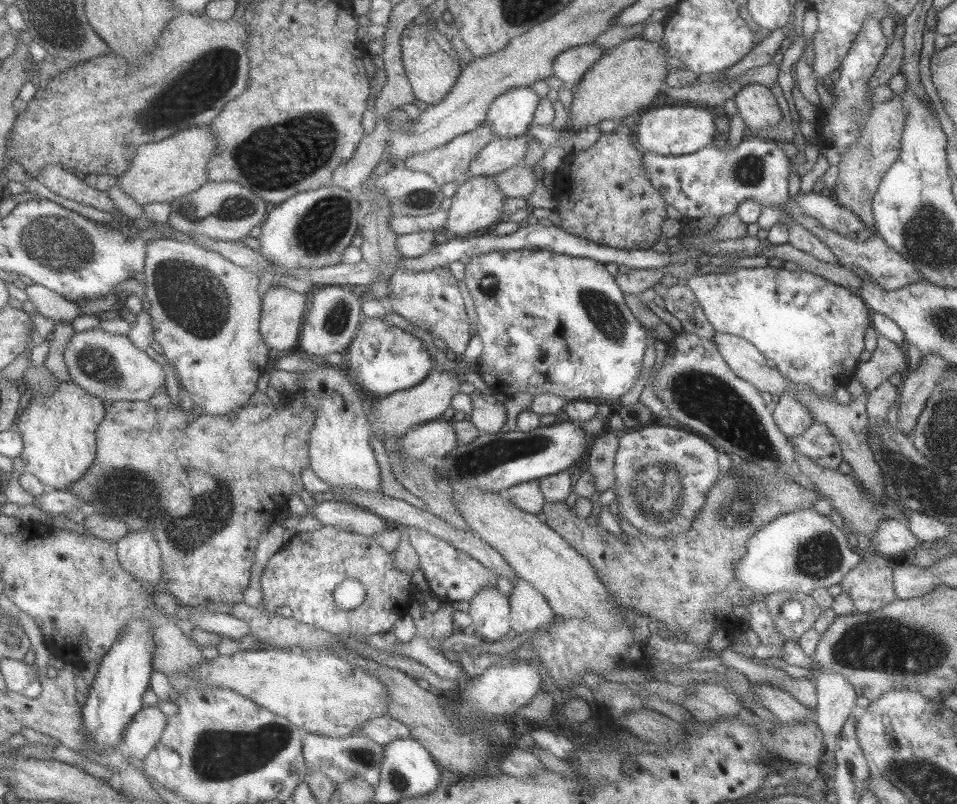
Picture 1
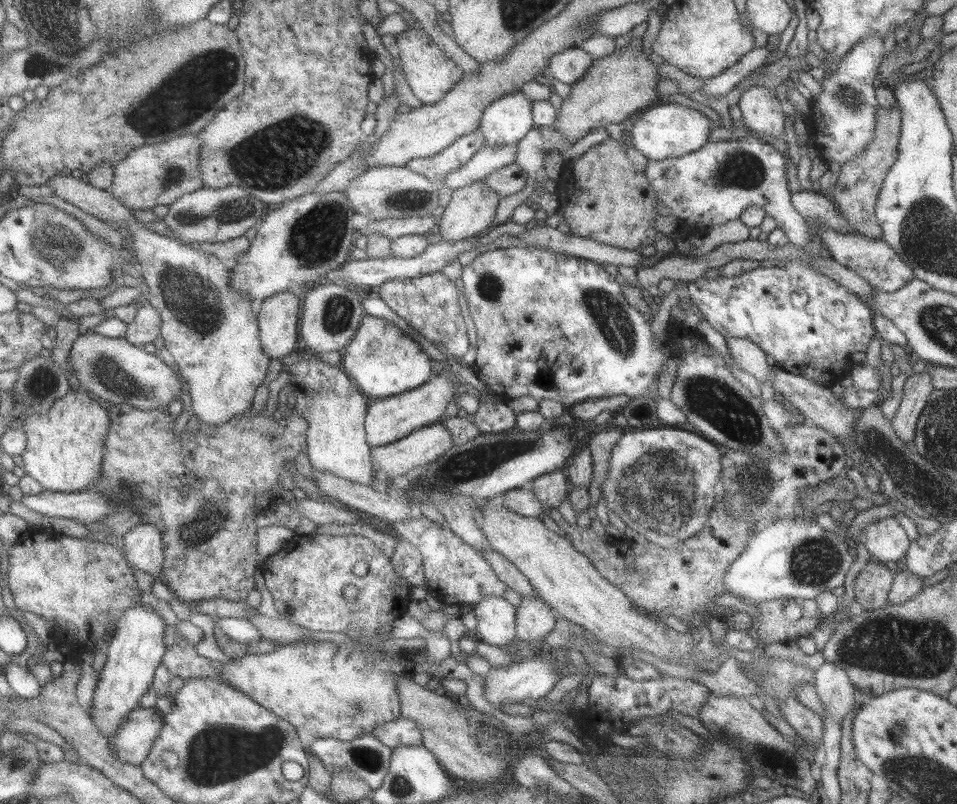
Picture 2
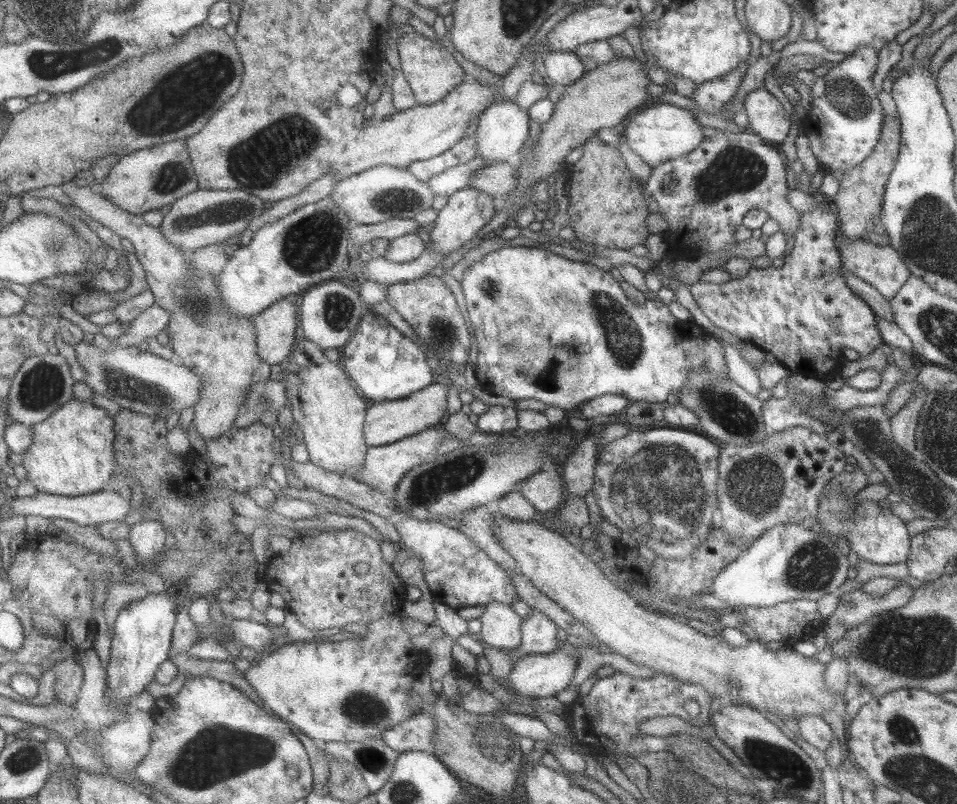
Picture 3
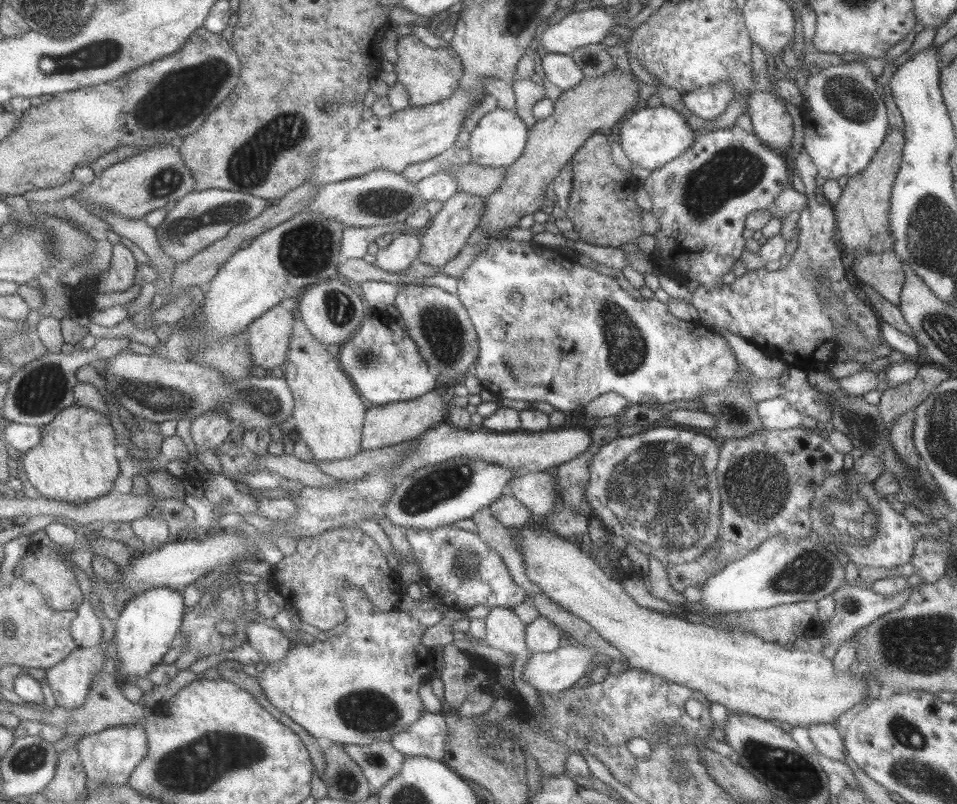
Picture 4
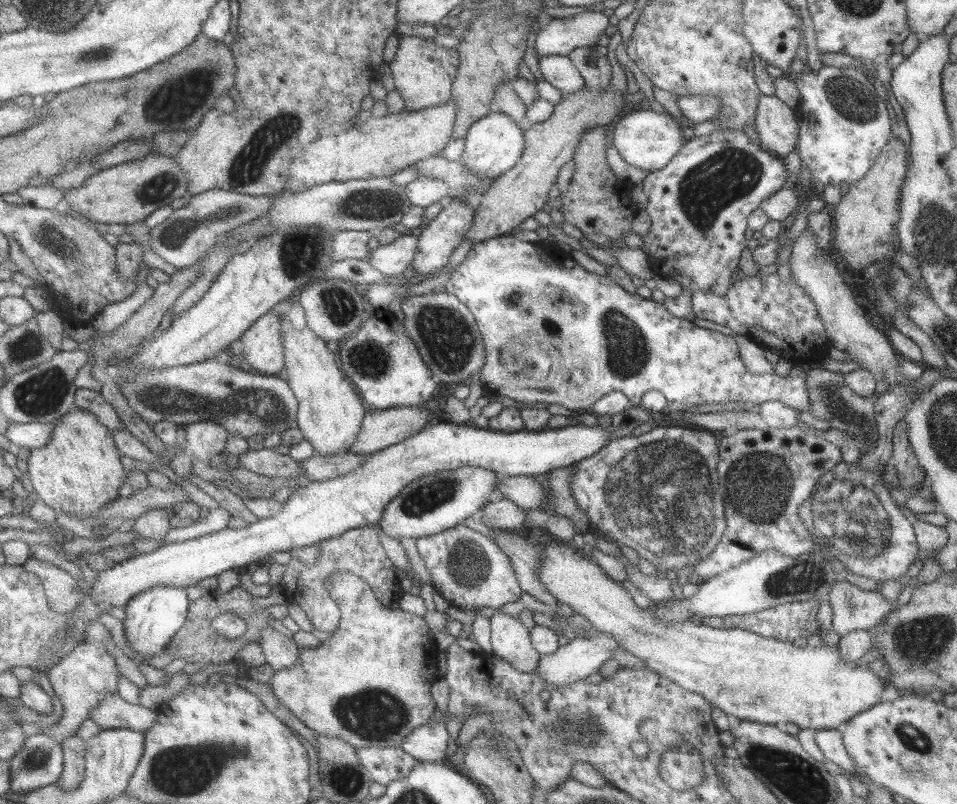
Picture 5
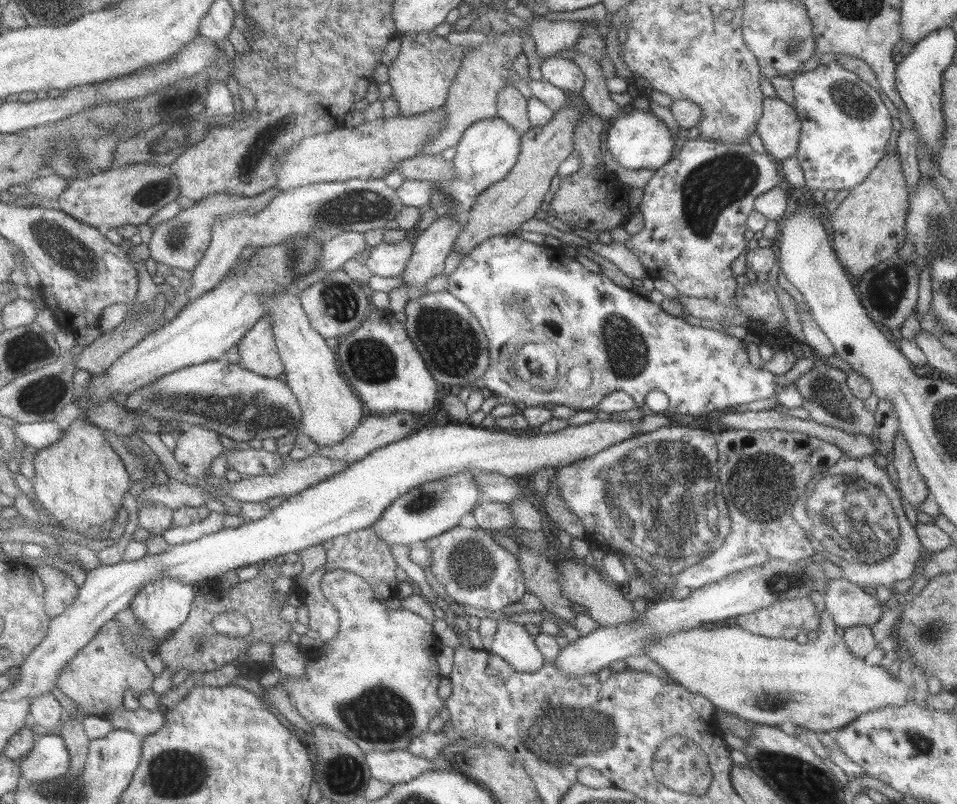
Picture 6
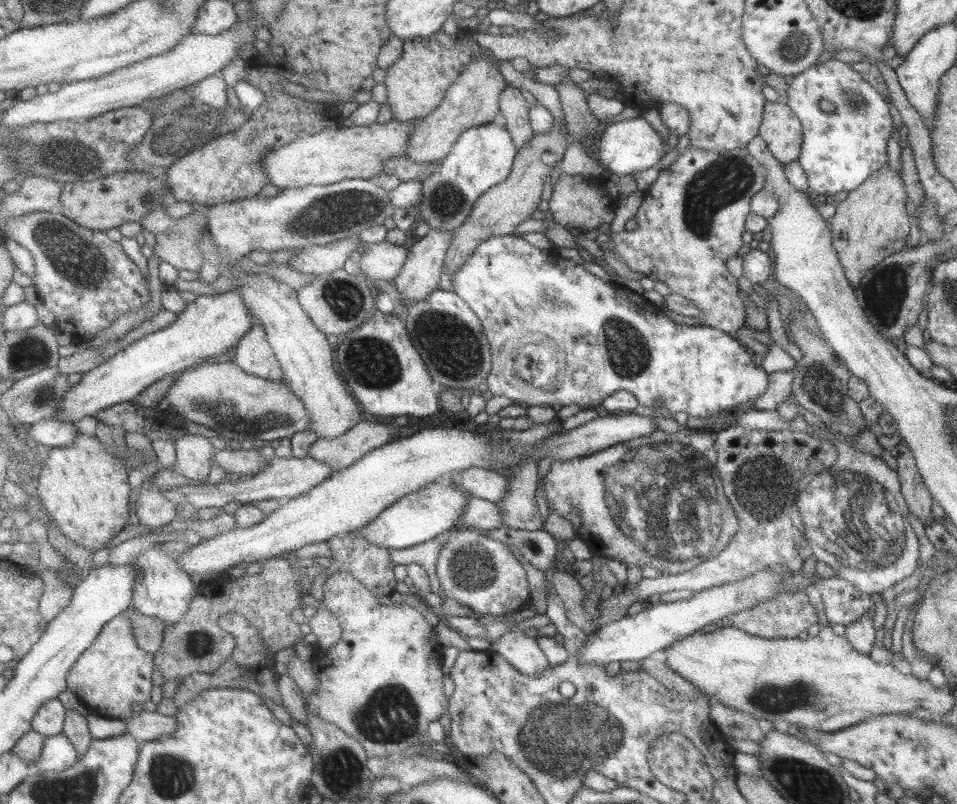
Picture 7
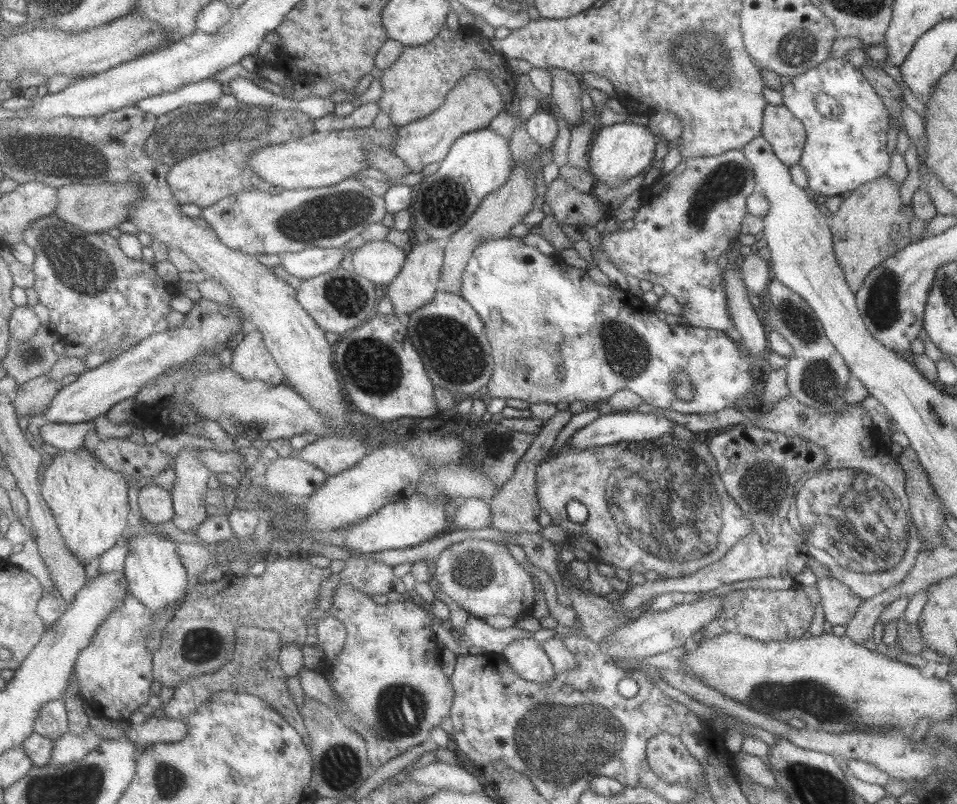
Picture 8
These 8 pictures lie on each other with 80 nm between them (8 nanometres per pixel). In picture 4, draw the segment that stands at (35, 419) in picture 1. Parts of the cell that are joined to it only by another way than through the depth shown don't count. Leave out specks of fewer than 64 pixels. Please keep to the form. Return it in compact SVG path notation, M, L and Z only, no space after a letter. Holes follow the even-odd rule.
M74 404L43 427L40 445L28 450L22 458L23 469L39 495L69 504L85 504L113 492L121 466L117 460L119 442L109 416L94 408Z

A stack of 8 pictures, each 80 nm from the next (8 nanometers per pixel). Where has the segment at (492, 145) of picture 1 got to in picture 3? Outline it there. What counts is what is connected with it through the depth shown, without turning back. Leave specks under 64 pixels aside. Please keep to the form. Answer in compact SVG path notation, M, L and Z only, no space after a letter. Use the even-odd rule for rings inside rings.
M476 156L465 164L453 166L451 169L436 174L429 178L427 182L434 195L440 194L448 197L455 191L467 187L473 175L486 165L487 162L483 162L483 158Z

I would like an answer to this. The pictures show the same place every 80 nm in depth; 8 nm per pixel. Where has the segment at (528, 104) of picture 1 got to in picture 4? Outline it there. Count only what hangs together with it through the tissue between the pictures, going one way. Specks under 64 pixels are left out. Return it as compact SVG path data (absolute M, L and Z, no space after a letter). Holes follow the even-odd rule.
M497 106L485 113L471 131L466 145L469 150L469 163L489 168L507 168L522 154L528 137L528 128L512 110Z

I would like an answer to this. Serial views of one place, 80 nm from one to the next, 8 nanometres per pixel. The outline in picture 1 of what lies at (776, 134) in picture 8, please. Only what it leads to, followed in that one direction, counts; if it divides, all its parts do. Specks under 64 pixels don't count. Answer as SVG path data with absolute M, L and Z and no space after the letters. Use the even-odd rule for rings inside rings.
M749 84L734 98L737 111L749 128L772 128L781 122L779 106L769 88L761 84Z

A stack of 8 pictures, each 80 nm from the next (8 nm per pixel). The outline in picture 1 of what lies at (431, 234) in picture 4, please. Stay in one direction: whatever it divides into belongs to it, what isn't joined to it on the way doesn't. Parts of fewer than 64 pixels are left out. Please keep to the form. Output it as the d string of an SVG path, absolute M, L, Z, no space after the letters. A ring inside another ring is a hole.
M474 176L463 180L455 189L451 197L452 203L447 210L447 220L443 228L456 237L465 237L476 234L478 230L489 227L490 224L496 224L497 221L504 218L501 206L505 197L494 183L494 178L490 176Z

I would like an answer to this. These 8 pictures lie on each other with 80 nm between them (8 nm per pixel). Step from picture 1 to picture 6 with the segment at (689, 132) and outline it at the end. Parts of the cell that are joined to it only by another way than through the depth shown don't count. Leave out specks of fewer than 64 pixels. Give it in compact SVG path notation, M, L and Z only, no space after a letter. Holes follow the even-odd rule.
M631 110L629 113L619 113L617 118L609 121L606 135L607 153L625 170L655 171L669 161L673 152L674 141L671 139L669 128L661 119L647 112Z

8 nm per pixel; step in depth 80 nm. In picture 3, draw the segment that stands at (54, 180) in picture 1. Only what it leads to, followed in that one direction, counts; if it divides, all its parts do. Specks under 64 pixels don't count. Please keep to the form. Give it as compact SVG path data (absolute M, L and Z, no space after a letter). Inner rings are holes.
M75 181L64 182L62 184L63 191L66 195L72 199L72 204L79 208L83 213L93 218L95 221L101 223L102 225L108 227L117 235L122 238L128 239L136 250L137 258L141 262L143 269L145 270L146 280L148 286L150 287L151 293L155 294L156 297L156 305L163 307L165 310L170 312L170 323L168 324L168 332L169 332L169 340L170 346L173 348L175 352L175 358L180 361L183 366L189 366L191 370L194 370L197 374L200 374L204 383L202 384L202 396L199 399L198 405L194 409L194 418L195 427L197 433L200 434L203 440L214 439L223 436L229 429L233 428L233 424L235 424L235 420L237 420L237 416L242 413L244 410L244 404L246 404L248 399L248 390L252 388L253 385L258 382L265 382L269 376L271 376L271 366L270 364L259 354L259 345L258 345L258 334L257 327L254 322L254 319L250 319L247 317L234 317L230 310L223 304L223 300L221 300L221 292L220 291L220 278L218 276L211 275L200 275L194 271L194 264L192 263L192 255L185 254L181 249L178 249L175 245L172 245L172 242L167 240L167 237L164 236L162 231L154 226L151 226L145 222L143 215L136 215L128 210L125 210L123 207L120 207L118 204L115 204L112 200L109 200L107 196L99 191L96 191L96 188L91 186L90 184L86 184L84 186L77 186Z

